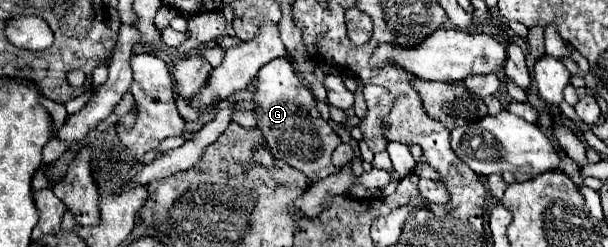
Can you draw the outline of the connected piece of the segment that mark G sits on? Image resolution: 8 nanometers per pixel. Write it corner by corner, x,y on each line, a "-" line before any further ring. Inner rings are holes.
276,59
264,65
256,81
256,127
262,131
272,155
294,169
300,169
310,181
320,181
338,173
340,169
332,165
332,153
340,145
340,137
322,117
318,117
312,93
298,81
288,59

